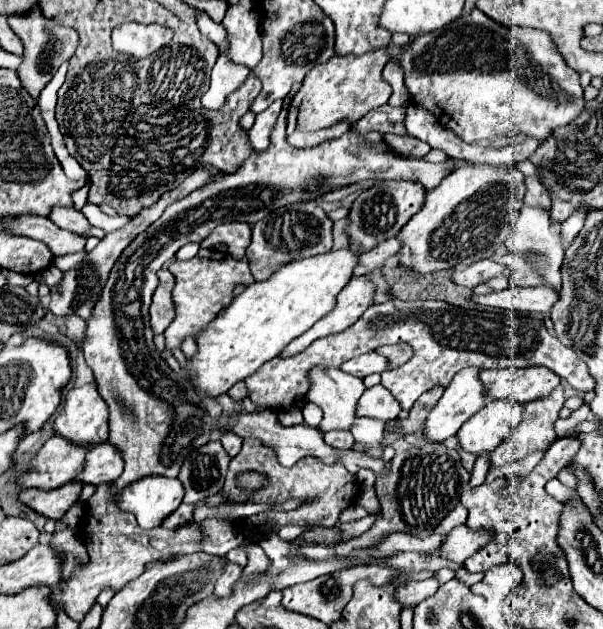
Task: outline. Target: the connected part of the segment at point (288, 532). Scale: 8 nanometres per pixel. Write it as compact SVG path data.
M285 526L285 528L281 528L277 534L279 534L279 538L283 538L285 542L291 542L291 540L295 540L299 534L303 534L305 530L311 530L311 528L315 528L315 526L305 526L305 528L295 528L295 526Z

